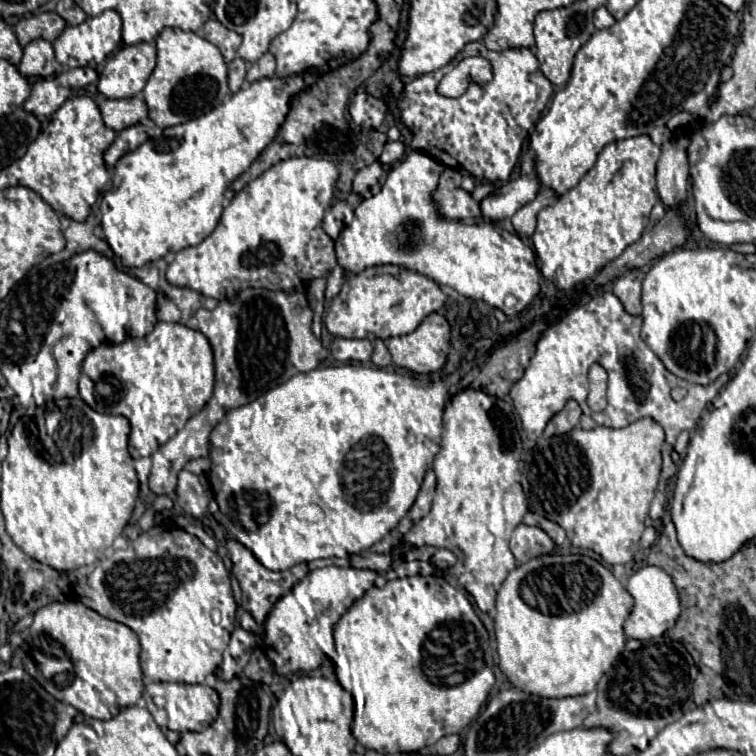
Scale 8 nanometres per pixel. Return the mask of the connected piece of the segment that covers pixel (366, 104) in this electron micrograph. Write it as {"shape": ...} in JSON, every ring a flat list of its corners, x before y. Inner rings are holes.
{"shape":[[366,92,356,94,350,100,350,116,358,126,364,128,378,128,382,124,382,120,386,118,386,102,380,98,374,98]]}

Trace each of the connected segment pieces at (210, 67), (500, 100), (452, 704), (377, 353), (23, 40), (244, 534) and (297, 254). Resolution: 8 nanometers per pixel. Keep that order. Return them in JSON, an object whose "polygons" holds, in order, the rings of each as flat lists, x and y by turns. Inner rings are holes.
{"polygons":[[[164,28,156,36,156,48,158,62,142,90,148,106,148,116,156,126,168,128,208,114,212,108,222,104,226,96,230,96,226,62,220,50,200,34,184,32,180,28]],[[470,42,452,62,466,56,488,58,494,72,492,80,486,84,470,82,462,96,444,98,436,94,436,84,444,74,442,70,418,76,404,86,398,98,400,118,412,130,410,146,414,150,428,154,432,160,448,168,460,166,464,172,476,178,506,182,516,166,528,130,538,122,554,88,548,78,542,76,536,56,530,48,508,48,502,52,492,52,486,50,482,42]],[[406,576,388,580,384,586,372,586,362,598,358,598,334,624,334,644,338,656,334,663,336,677,341,686,351,693,354,699,355,711,352,722,352,735,364,746,372,748,382,754,394,754,394,752,418,752,434,742,438,742,442,736,456,734,462,728,466,728,476,714,480,712,482,704,488,698,488,692,494,684,494,672,492,672,492,648,488,640,488,632,484,624,480,622,478,614,474,612,474,606,470,600,460,594,454,586,450,586,442,576]],[[376,340,376,344,374,344,372,362,374,362,376,366,380,366,380,368,386,368,386,366,390,366,390,364,392,364,390,352,388,352,388,348,384,346,384,342,382,342,382,340]],[[42,12,38,16,22,18,14,26,14,32,16,32,20,46,26,46,26,44,30,44,32,40,38,40,38,38,54,42,64,28,66,28,66,22,56,12]],[[477,354,469,366,461,367,439,382,426,384,412,376,402,376,396,372,386,372,380,368,368,368,368,366,360,364,345,363,330,366,330,368,316,368,306,374,296,374,286,384,280,384,280,386,272,388,270,392,262,394,258,400,230,410,224,416,224,420,210,434,212,468,210,468,208,478,210,478,214,498,220,506,220,512,228,514,228,516,244,518,240,524,242,530,238,530,236,540,242,542,258,558,258,562,262,566,266,566,268,570,288,570,300,562,310,562,316,558,332,558,332,556,344,558,346,554,358,554,362,550,368,550,372,544,382,540,382,536,386,532,390,532,412,508,412,502,416,500,416,494,420,490,424,474,426,474,426,470,432,468,432,460,440,450,442,412,444,412,450,386,460,384,470,371,479,369,487,357,488,354]],[[288,158,274,164,264,174,248,182,224,208,222,218,214,232,198,246,184,248,176,254,174,262,166,270,166,280,172,286,192,288,204,296,222,300,244,288,268,288,268,290,290,290,306,288,310,280,328,276,336,266,334,240,322,230,324,212,332,205,334,186,338,180,338,168,322,158]]]}

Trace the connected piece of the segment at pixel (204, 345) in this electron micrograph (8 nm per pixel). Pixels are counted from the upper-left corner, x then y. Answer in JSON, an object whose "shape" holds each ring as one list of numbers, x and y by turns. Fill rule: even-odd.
{"shape":[[158,322,144,338,130,338,122,344,102,344,92,350,80,376,80,398,102,414,120,414,130,420,132,431,129,435,128,451,133,458,148,457,162,444,166,444,190,416,200,412,214,388,214,362,208,338,178,322]]}

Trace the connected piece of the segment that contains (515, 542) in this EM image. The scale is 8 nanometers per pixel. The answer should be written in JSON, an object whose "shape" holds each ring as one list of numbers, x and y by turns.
{"shape":[[518,524,512,532,510,550,512,550,516,562,524,564,540,554,550,554,554,550,554,542,542,528]]}

